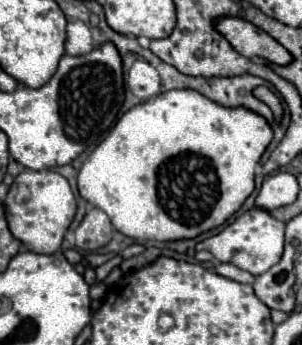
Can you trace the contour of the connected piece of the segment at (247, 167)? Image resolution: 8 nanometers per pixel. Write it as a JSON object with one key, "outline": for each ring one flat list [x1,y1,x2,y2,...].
{"outline":[[168,90,158,94,156,98,150,98,142,104,136,104,134,108,130,108,110,130,110,134,94,148,94,152,86,158,86,162,82,164,80,172,78,172,78,192,84,200,88,200,90,204,94,204,96,208,104,210,112,222,112,226,122,232,128,238,134,240,158,240,158,242,172,242,172,240,188,240,188,238,196,238,220,224,224,224,232,214,236,214,240,210,240,206,244,204,244,200,254,192,254,170,256,164,260,162,264,150,268,148,268,144,272,142,274,132,268,124,268,120,256,112,252,112,250,108,244,106,236,106,236,108,226,108,220,106,216,102,212,102,210,98,206,98,204,94,196,92,196,90]]}

